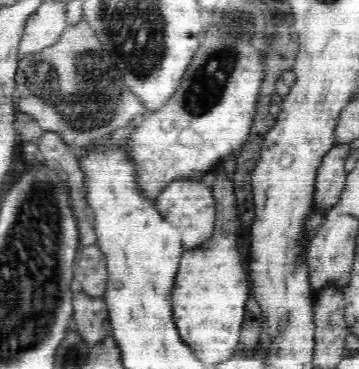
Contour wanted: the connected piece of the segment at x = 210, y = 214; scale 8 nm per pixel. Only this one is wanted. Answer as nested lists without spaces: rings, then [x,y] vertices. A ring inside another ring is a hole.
[[[178,178],[178,182],[174,180],[162,190],[162,194],[156,200],[156,208],[166,222],[179,229],[184,250],[193,250],[214,234],[217,212],[211,185],[204,186],[200,182],[192,182],[190,178]]]

